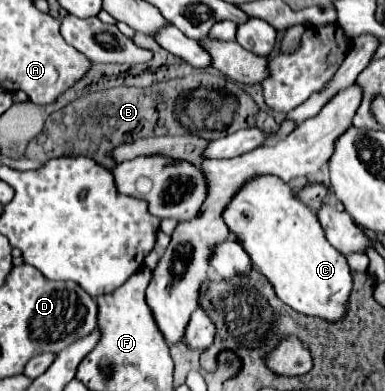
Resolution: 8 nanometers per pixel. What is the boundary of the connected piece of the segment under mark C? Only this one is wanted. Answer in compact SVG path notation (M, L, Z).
M264 175L246 183L240 195L232 199L232 205L226 207L224 221L240 237L254 269L272 283L276 295L286 305L302 315L320 317L328 323L336 323L346 315L352 291L348 261L328 243L316 213L308 211L282 179Z

